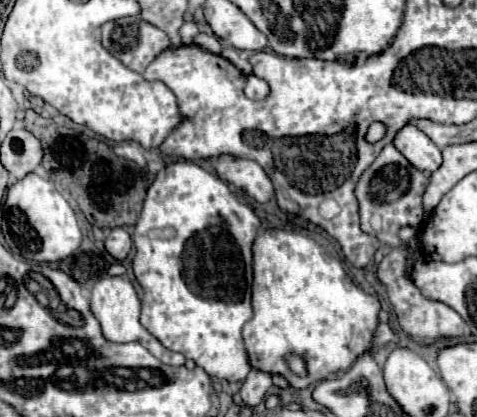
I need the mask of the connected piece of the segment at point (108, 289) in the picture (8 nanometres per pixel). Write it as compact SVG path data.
M103 277L95 283L93 291L91 291L91 313L97 317L101 331L105 335L105 339L115 341L115 343L127 343L127 341L139 341L143 343L159 361L167 363L167 365L183 365L185 357L181 353L169 351L165 349L149 331L145 331L139 323L139 311L141 311L141 303L139 297L135 293L135 287L129 279L123 277Z

